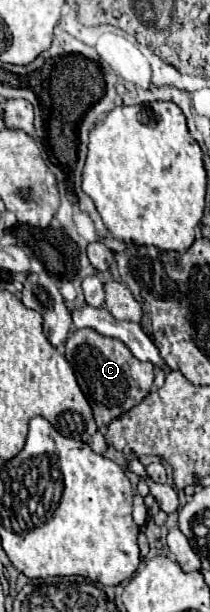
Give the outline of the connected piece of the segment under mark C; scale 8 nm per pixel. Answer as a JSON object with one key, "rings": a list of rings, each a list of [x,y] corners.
{"rings":[[[91,328],[75,330],[67,338],[65,358],[77,376],[79,388],[83,390],[83,394],[87,396],[93,408],[95,422],[101,432],[107,432],[107,426],[113,418],[119,418],[121,414],[137,406],[151,392],[153,370],[155,370],[153,364],[137,360],[123,342],[115,338],[105,338]]]}

